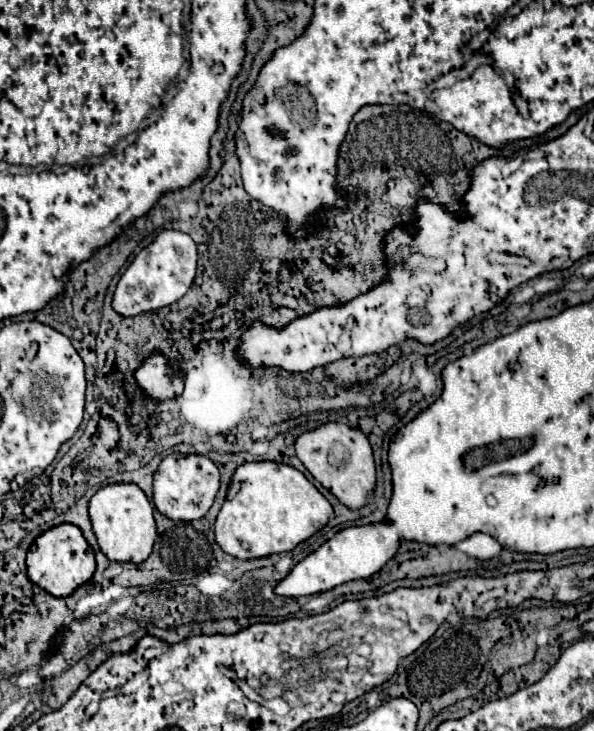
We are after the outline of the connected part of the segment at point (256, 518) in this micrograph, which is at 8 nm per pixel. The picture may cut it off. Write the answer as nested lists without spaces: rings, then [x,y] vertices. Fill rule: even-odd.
[[[249,462],[241,464],[229,484],[225,504],[217,514],[215,538],[223,552],[239,558],[261,558],[293,550],[323,528],[333,514],[329,500],[293,466],[283,462]]]

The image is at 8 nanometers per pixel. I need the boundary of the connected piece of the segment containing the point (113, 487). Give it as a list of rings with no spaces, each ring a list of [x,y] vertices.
[[[109,484],[97,490],[89,500],[89,516],[97,544],[109,560],[135,564],[147,560],[157,538],[157,528],[153,520],[153,508],[137,484]]]

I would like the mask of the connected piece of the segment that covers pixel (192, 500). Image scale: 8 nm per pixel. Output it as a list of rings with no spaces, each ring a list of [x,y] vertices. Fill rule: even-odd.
[[[169,454],[153,474],[155,508],[171,520],[197,520],[207,514],[219,490],[219,470],[211,458],[199,454]]]

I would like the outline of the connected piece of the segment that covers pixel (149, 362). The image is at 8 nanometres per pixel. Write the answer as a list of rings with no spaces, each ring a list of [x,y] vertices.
[[[155,350],[141,360],[139,368],[133,372],[133,378],[147,398],[171,400],[183,394],[185,374],[185,370],[171,366],[163,352]]]

